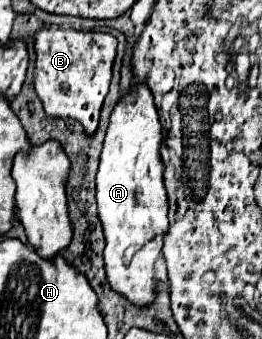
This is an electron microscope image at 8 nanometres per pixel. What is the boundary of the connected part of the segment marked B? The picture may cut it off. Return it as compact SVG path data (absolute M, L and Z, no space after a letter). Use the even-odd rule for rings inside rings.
M42 28L34 34L34 52L34 90L42 100L46 114L52 118L76 118L86 128L86 134L94 134L112 78L116 38L104 32Z

